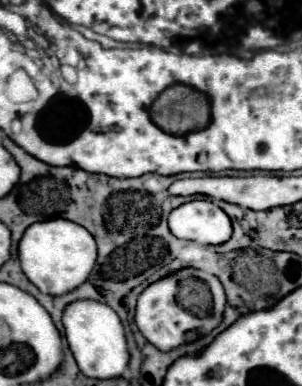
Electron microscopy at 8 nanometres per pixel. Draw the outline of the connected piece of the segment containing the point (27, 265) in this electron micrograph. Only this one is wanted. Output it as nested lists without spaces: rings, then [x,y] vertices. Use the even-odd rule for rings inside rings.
[[[50,219],[30,225],[20,241],[18,251],[24,275],[48,295],[64,295],[80,287],[90,277],[98,253],[94,237],[82,225],[64,219]]]

